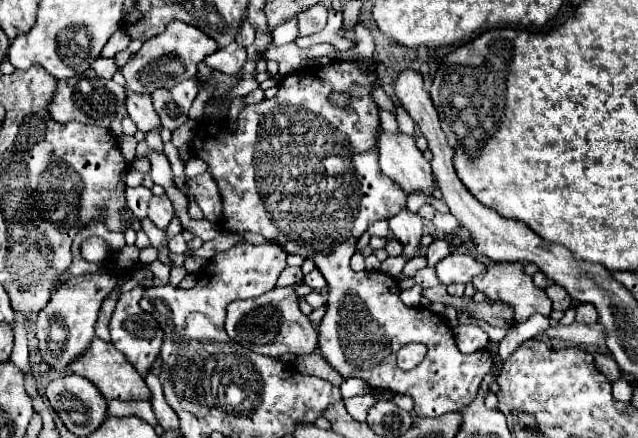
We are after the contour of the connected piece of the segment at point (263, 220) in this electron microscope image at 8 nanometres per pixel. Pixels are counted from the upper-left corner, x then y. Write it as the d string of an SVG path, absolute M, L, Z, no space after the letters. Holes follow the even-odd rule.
M333 60L327 66L305 66L281 80L275 98L243 108L237 118L237 132L229 132L217 122L201 122L189 146L193 146L191 152L205 160L211 168L223 202L221 226L227 232L263 234L283 246L285 252L311 258L317 270L325 276L329 308L319 324L317 338L319 352L331 368L335 368L343 378L361 378L371 388L409 394L415 402L417 416L441 416L445 412L459 412L475 400L481 380L493 366L493 356L489 350L463 354L457 348L453 330L439 314L425 306L409 308L399 300L401 288L393 276L383 272L357 274L349 268L349 254L355 254L357 238L373 222L393 218L393 214L399 214L407 204L405 192L385 178L377 166L377 142L373 142L377 126L381 126L379 106L373 100L373 88L377 84L377 72L369 72L369 66L359 60ZM331 92L347 92L351 96L349 106L345 110L329 106L327 96ZM409 342L423 342L429 350L417 368L405 372L397 366L395 356L399 348Z

